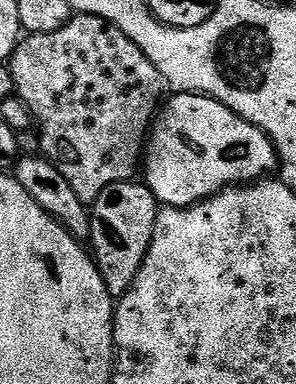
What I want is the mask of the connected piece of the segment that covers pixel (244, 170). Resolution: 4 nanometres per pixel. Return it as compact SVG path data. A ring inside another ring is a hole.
M182 92L171 97L159 109L158 115L148 133L146 151L142 156L142 180L154 194L157 205L169 208L188 208L226 188L250 184L265 179L278 168L276 147L272 140L258 126L246 122L234 110L222 106L222 102L195 92Z

